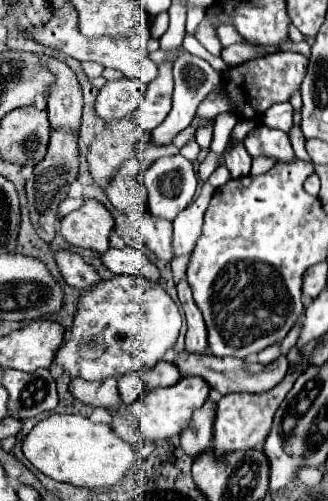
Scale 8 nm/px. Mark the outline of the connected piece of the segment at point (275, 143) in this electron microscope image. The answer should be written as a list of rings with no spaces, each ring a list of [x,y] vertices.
[[[257,125],[243,141],[251,157],[271,157],[277,163],[291,163],[295,159],[289,135],[267,125]]]

